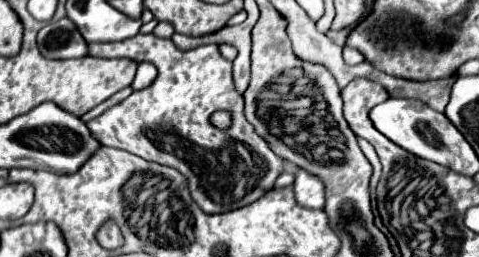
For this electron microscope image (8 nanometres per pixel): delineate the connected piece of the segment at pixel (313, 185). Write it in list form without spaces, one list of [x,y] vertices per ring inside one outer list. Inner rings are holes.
[[[296,170],[294,194],[296,202],[304,208],[324,208],[324,184],[306,170]]]

